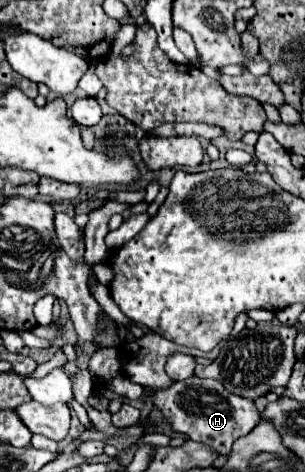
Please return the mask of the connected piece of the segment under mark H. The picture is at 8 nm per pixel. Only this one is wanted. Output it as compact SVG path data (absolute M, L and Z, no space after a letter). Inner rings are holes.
M194 375L190 379L172 383L168 389L156 391L152 397L174 431L188 435L192 441L210 445L220 455L226 455L232 449L232 443L238 437L248 435L260 421L260 413L250 399L232 395L216 379L200 379Z

